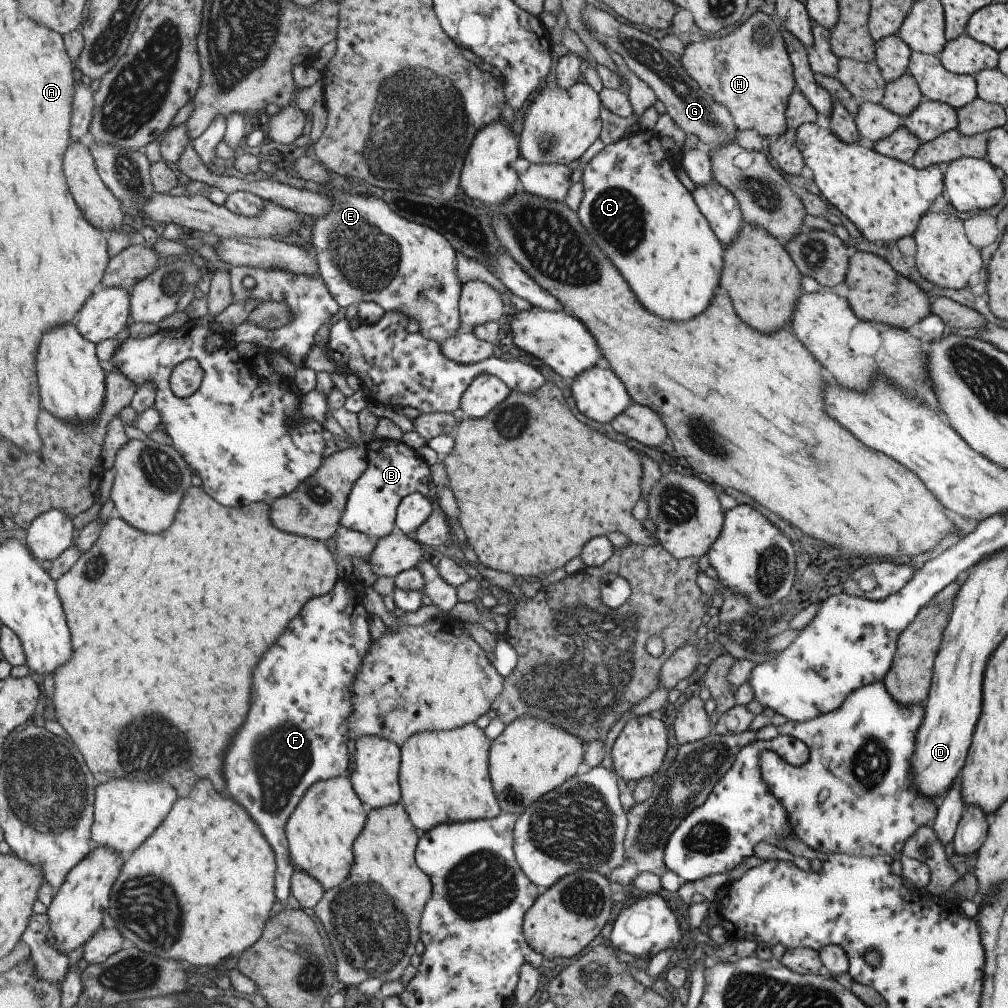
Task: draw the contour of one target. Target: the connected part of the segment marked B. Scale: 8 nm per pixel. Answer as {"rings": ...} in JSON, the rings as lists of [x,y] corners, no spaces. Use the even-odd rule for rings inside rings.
{"rings":[[[373,437],[365,448],[367,468],[349,491],[339,528],[359,531],[376,543],[393,530],[396,508],[401,499],[411,493],[426,495],[427,483],[431,479],[429,465],[417,451],[401,441]]]}

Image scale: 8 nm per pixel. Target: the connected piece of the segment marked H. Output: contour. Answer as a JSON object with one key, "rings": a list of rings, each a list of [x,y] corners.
{"rings":[[[757,11],[753,13],[745,22],[743,22],[737,28],[734,28],[729,34],[721,38],[703,38],[699,42],[687,42],[685,44],[683,52],[679,56],[680,63],[685,69],[685,72],[699,85],[699,88],[702,88],[706,93],[711,95],[713,100],[716,100],[718,103],[723,103],[727,110],[730,112],[734,123],[737,125],[739,131],[743,130],[755,130],[759,136],[779,136],[782,132],[785,132],[786,129],[786,118],[784,115],[786,104],[788,101],[788,96],[791,94],[791,91],[795,90],[794,76],[792,75],[792,64],[790,63],[788,52],[786,51],[781,30],[776,28],[773,25],[773,22],[765,13]]]}

